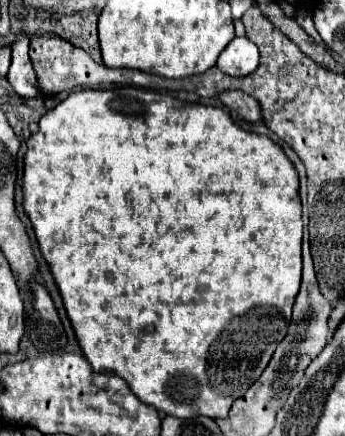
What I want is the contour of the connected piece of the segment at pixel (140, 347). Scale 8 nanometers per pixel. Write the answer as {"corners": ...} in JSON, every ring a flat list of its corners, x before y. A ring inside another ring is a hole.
{"corners":[[123,86,123,88,113,88,113,90,79,90,69,94,63,102,59,102,55,108,51,108,47,114,41,116,39,120,39,132,35,132,29,140,27,140,27,154,25,154,25,170,23,170,23,210,27,212,35,238,39,242,41,254,49,264,49,270,55,278,55,284,61,292,67,316,71,320,71,326,75,330,77,342,85,354,85,358,89,360,89,364,93,366,95,372,99,374,117,374,121,376,129,388,133,390,133,394,153,406,155,410,161,410,169,416,175,418,193,418,193,416,209,416,209,418,225,418,231,410,231,404,241,398,251,386,253,382,263,374,263,370,267,368,275,348,279,346,279,342,285,338,287,328,291,324,291,306,295,302,295,296,299,292,299,284,301,284,302,274,302,237,303,237,303,220,301,210,301,200,299,200,299,176,293,168,293,164,289,162,289,158,279,150,279,146,275,142,271,142,267,136,259,136,253,132,243,130,241,126,237,126,231,116,215,106,203,106,203,104,189,104,189,102,181,102,177,98,171,96,163,96,163,94,155,94,151,90,145,88,137,88,137,86],[145,324,153,324,153,332,151,334,143,334,141,328]]}

